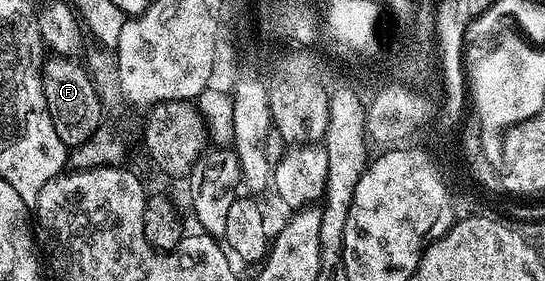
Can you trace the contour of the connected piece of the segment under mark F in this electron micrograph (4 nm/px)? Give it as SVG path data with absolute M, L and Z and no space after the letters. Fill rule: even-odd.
M54 54L41 63L41 88L44 90L45 105L48 106L57 137L70 150L83 145L99 131L104 113L104 105L96 94L89 72L81 61L76 61L73 57Z

